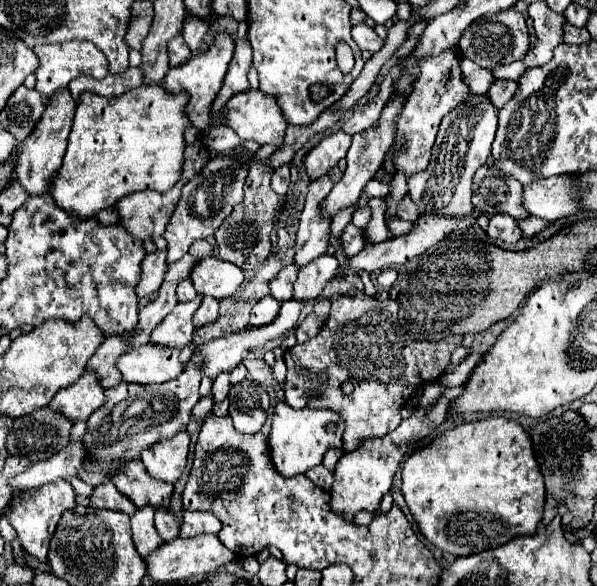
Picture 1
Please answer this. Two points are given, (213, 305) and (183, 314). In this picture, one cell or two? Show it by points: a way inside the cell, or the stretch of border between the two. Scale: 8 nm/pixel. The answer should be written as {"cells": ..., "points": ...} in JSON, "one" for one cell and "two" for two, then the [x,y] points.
{"cells":"two","points":[[196,328],[196,326],[193,324],[193,316],[195,315],[197,308],[199,308],[200,299],[202,299],[203,296]]}

